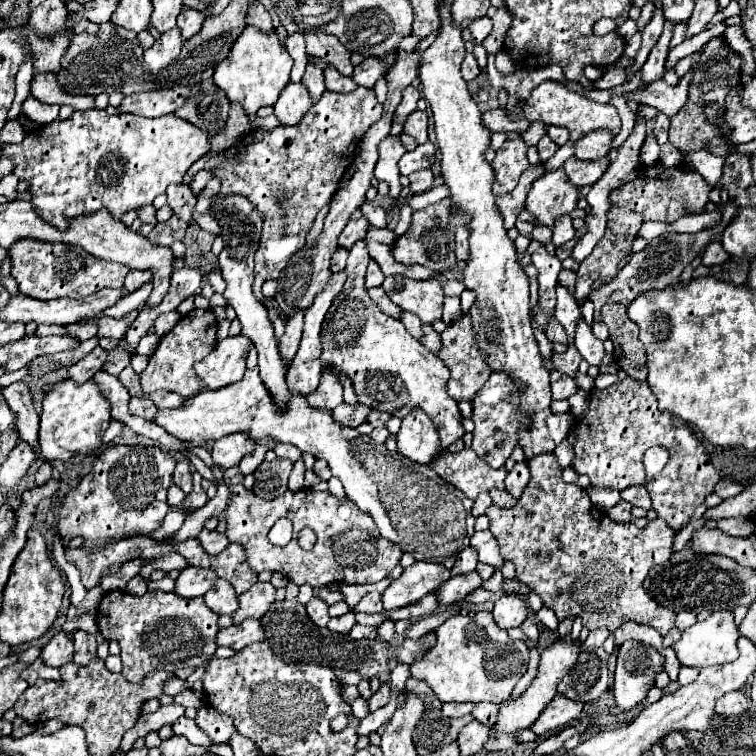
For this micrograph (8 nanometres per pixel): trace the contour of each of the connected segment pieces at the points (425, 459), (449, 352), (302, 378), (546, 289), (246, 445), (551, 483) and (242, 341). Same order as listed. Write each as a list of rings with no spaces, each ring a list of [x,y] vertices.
[[[419,407],[401,419],[401,429],[397,433],[397,451],[423,465],[431,463],[431,459],[441,453],[437,431],[431,419],[427,419]]]
[[[467,315],[453,323],[451,327],[447,327],[443,333],[441,333],[441,339],[443,339],[443,349],[439,351],[439,359],[443,359],[443,363],[449,367],[451,371],[451,379],[447,383],[447,393],[461,401],[471,401],[475,397],[475,393],[479,391],[479,387],[483,387],[483,383],[489,379],[491,371],[487,371],[487,365],[483,363],[483,359],[479,359],[479,351],[475,347],[475,337],[473,337],[473,331],[471,331],[471,319],[467,319]]]
[[[335,273],[327,287],[315,297],[313,305],[305,311],[305,327],[303,327],[303,335],[301,335],[301,343],[299,343],[299,349],[297,349],[297,355],[295,359],[291,361],[289,365],[289,371],[287,371],[287,385],[291,391],[299,393],[299,395],[307,395],[311,391],[315,391],[317,383],[319,383],[319,375],[321,375],[321,367],[323,367],[323,361],[321,361],[321,341],[319,341],[319,331],[321,331],[321,323],[323,323],[323,317],[331,305],[331,301],[335,299],[335,295],[343,289],[343,283],[347,279],[347,273]]]
[[[541,245],[533,255],[533,265],[539,271],[539,309],[533,311],[533,317],[537,319],[537,325],[543,329],[547,327],[547,319],[553,315],[555,307],[555,285],[557,285],[557,275],[561,271],[561,261],[557,257],[551,257],[547,249]]]
[[[225,435],[223,439],[213,443],[213,461],[221,469],[235,467],[243,455],[251,453],[257,447],[253,439],[247,439],[247,435]]]
[[[553,453],[539,455],[527,465],[531,471],[531,481],[525,487],[519,503],[511,509],[496,505],[487,509],[489,531],[499,543],[501,557],[515,565],[517,579],[525,583],[533,593],[537,593],[543,605],[555,611],[559,621],[563,621],[565,617],[581,617],[587,629],[607,627],[609,633],[613,633],[627,621],[635,621],[647,623],[665,637],[675,627],[675,613],[659,607],[647,595],[647,591],[643,591],[643,579],[653,565],[665,563],[673,555],[671,543],[675,531],[671,531],[671,527],[667,527],[667,523],[663,523],[663,519],[659,517],[655,521],[649,521],[645,529],[637,529],[633,523],[611,521],[589,501],[589,495],[583,489],[563,481],[561,467],[557,465]]]
[[[243,335],[237,337],[225,337],[219,339],[213,353],[207,355],[205,359],[201,359],[199,363],[195,363],[195,373],[205,381],[207,389],[223,389],[231,383],[237,383],[243,379],[243,359],[247,359],[247,351],[249,351],[249,339]]]

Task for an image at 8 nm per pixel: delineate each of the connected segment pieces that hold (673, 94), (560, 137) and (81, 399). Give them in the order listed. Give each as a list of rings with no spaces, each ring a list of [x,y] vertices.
[[[691,71],[687,72],[675,87],[667,85],[663,79],[657,80],[649,83],[647,87],[641,87],[637,91],[627,93],[625,101],[647,103],[651,107],[657,107],[659,111],[663,111],[667,117],[671,118],[685,105],[687,87],[689,87],[689,79],[692,76]]]
[[[549,127],[547,129],[547,135],[557,143],[557,145],[563,145],[567,139],[569,139],[569,131],[565,127]]]
[[[71,379],[59,381],[47,391],[43,399],[41,425],[39,425],[39,449],[49,461],[67,461],[73,455],[93,453],[103,443],[103,433],[109,427],[111,413],[109,403],[97,389],[95,381],[75,385]]]

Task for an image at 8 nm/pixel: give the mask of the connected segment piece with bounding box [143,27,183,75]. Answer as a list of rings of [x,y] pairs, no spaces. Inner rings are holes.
[[[173,27],[171,31],[163,33],[161,39],[157,39],[151,49],[147,49],[143,53],[143,61],[147,63],[149,71],[153,75],[157,75],[161,69],[165,69],[179,55],[181,45],[183,45],[183,39],[179,35],[179,29]]]

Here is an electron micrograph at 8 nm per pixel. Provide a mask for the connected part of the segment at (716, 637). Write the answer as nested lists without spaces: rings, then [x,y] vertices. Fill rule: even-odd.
[[[713,611],[705,621],[695,623],[693,627],[685,629],[681,633],[681,639],[673,643],[673,649],[675,649],[681,665],[701,669],[707,665],[723,665],[723,663],[735,661],[739,657],[737,639],[739,639],[739,629],[733,621],[733,611]]]

